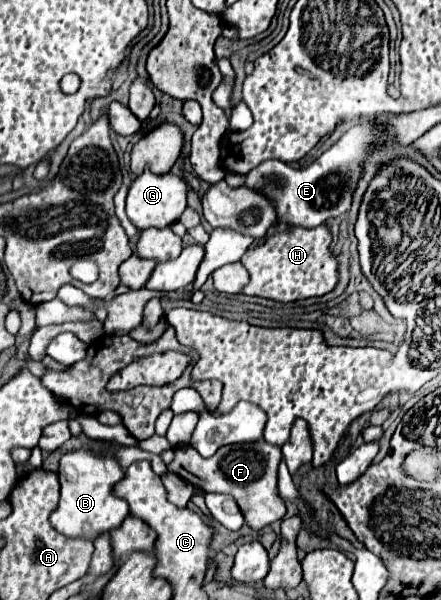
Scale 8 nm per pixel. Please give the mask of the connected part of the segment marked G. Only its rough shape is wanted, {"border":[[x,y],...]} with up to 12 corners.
{"border":[[143,173],[129,187],[139,231],[171,227],[187,207],[177,175]]}

